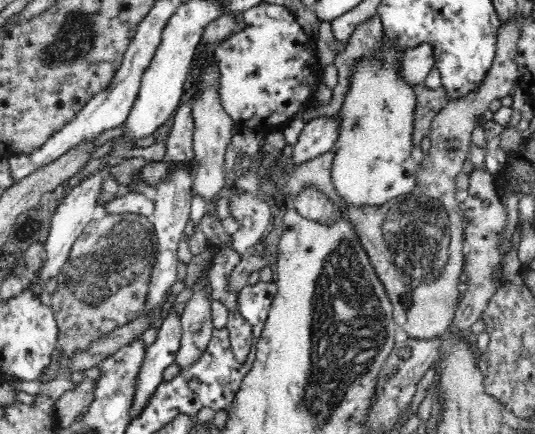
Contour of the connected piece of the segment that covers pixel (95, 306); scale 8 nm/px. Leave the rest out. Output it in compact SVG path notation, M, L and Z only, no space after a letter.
M110 212L101 220L88 220L51 294L59 328L57 349L70 356L76 348L88 348L92 340L136 320L144 309L156 254L157 237L147 216Z

